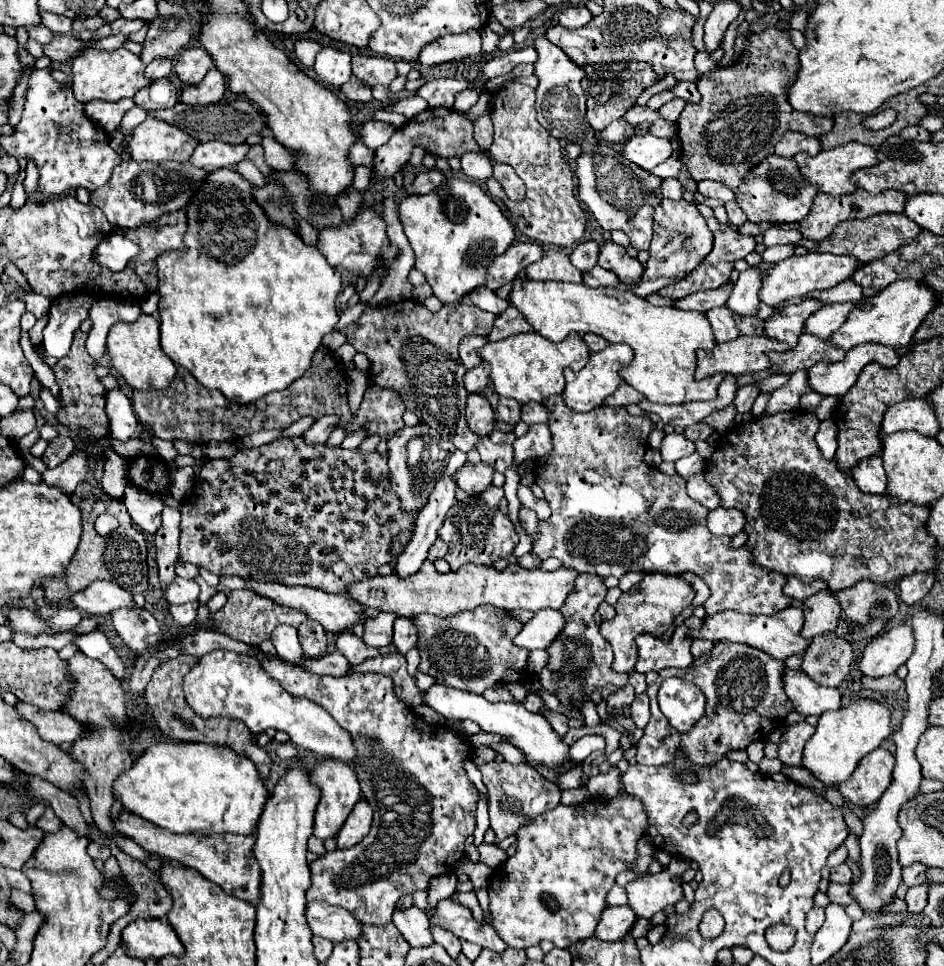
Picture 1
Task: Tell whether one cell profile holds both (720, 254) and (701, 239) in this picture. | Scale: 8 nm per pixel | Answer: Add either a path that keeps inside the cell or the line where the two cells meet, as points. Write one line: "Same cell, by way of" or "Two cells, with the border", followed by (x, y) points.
Two cells, with the border (686, 278), (711, 253), (714, 244), (713, 232), (707, 226), (705, 217), (699, 212), (696, 202)

